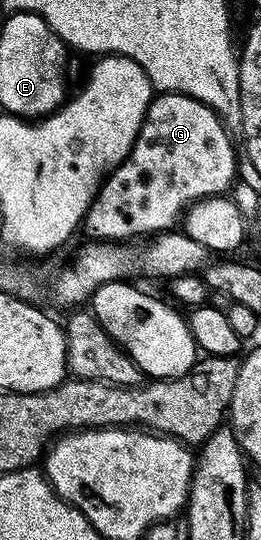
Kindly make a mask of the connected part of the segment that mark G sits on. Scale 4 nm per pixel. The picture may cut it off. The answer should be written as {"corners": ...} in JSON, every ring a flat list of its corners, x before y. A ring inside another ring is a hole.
{"corners":[[161,92,153,95,152,104,146,110,142,126,136,135,134,146,130,154,117,168,109,171,105,181,100,185,100,190,92,200,92,205,88,208,88,215,84,217,83,227,88,228,89,237,96,240,111,240,113,242,123,241,125,238,148,238,153,234,167,232,177,227,178,221,183,217,189,204,195,204,197,200,204,200,208,196,225,195,233,187,234,181,238,176,238,159,236,160,236,148,232,145,229,129,225,128,220,120,220,113,210,104,198,102,198,98,190,98,186,94,177,92]]}

